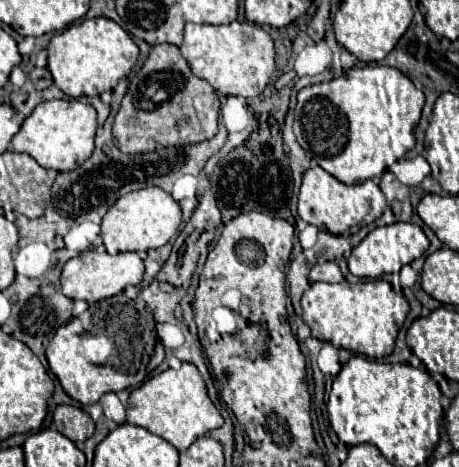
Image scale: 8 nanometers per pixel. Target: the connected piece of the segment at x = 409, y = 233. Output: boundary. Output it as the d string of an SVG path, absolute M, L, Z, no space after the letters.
M393 223L393 225L377 227L353 249L349 257L349 271L357 277L369 277L369 279L377 279L385 273L399 273L403 265L409 265L413 259L421 257L427 251L427 247L429 247L429 239L425 237L419 225Z

